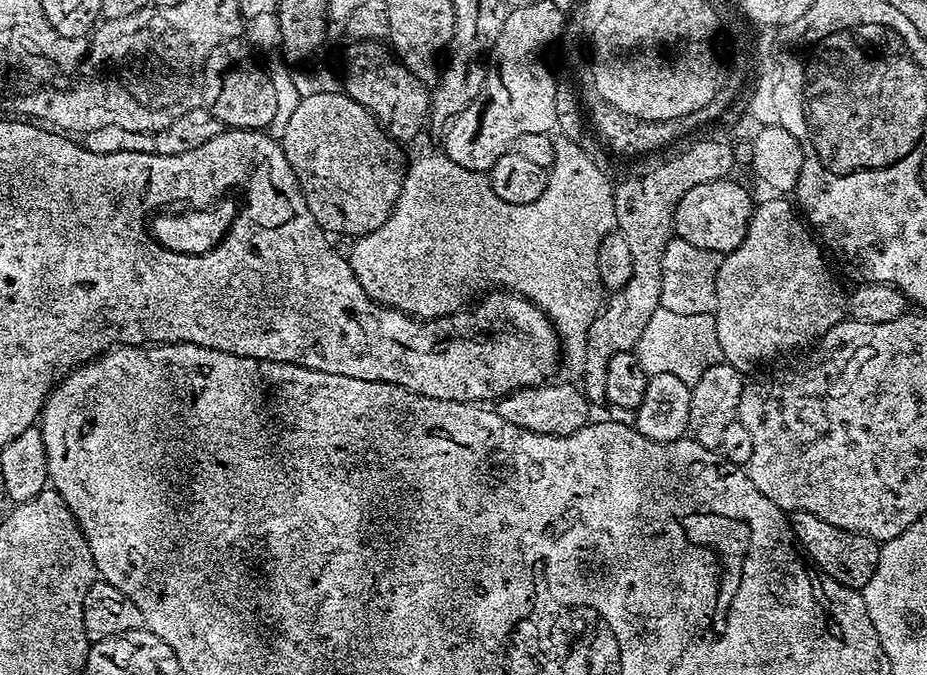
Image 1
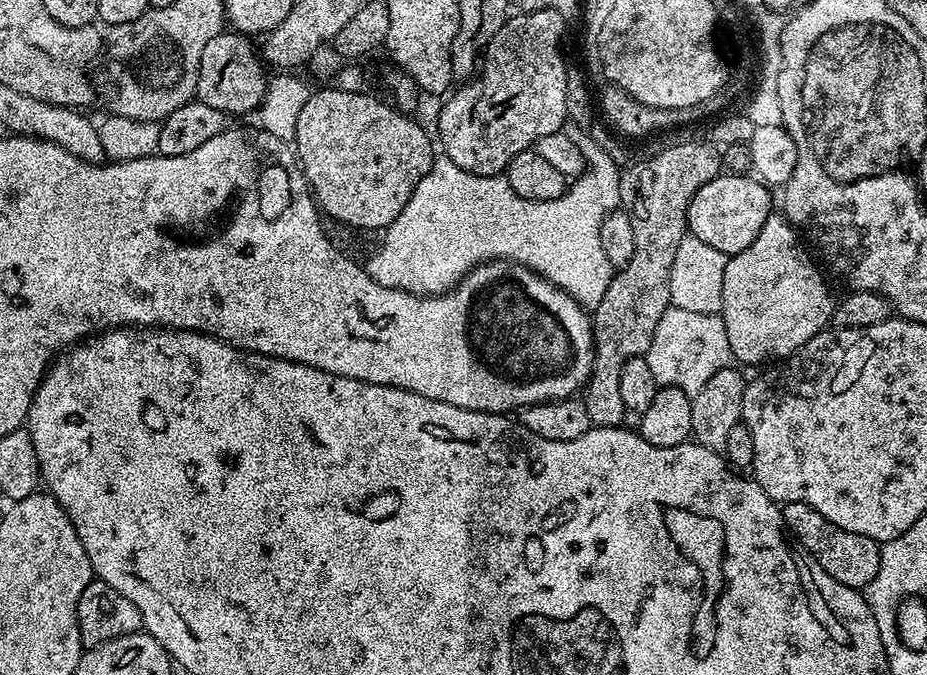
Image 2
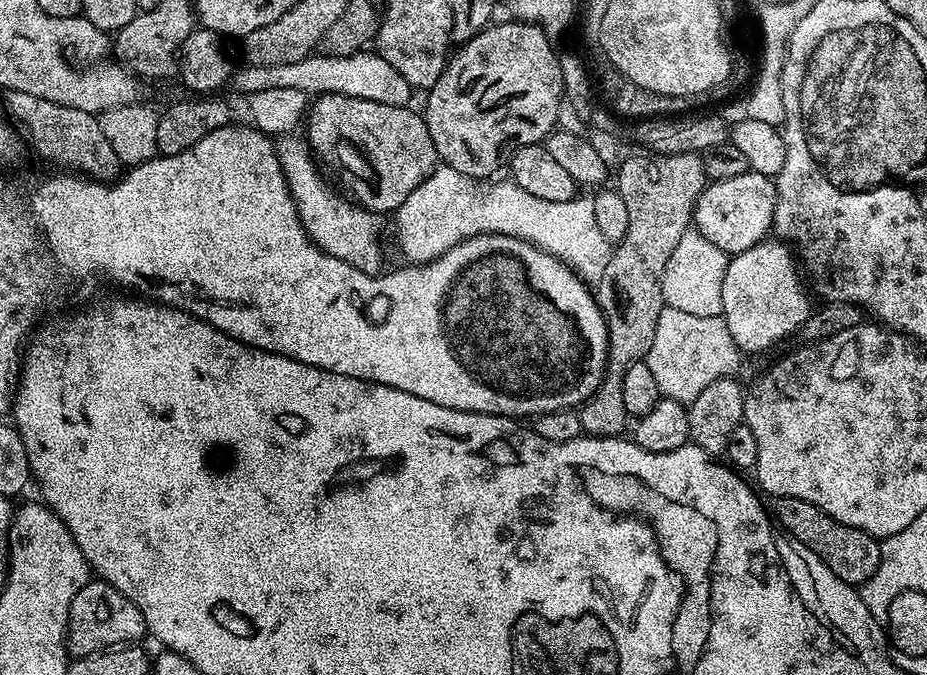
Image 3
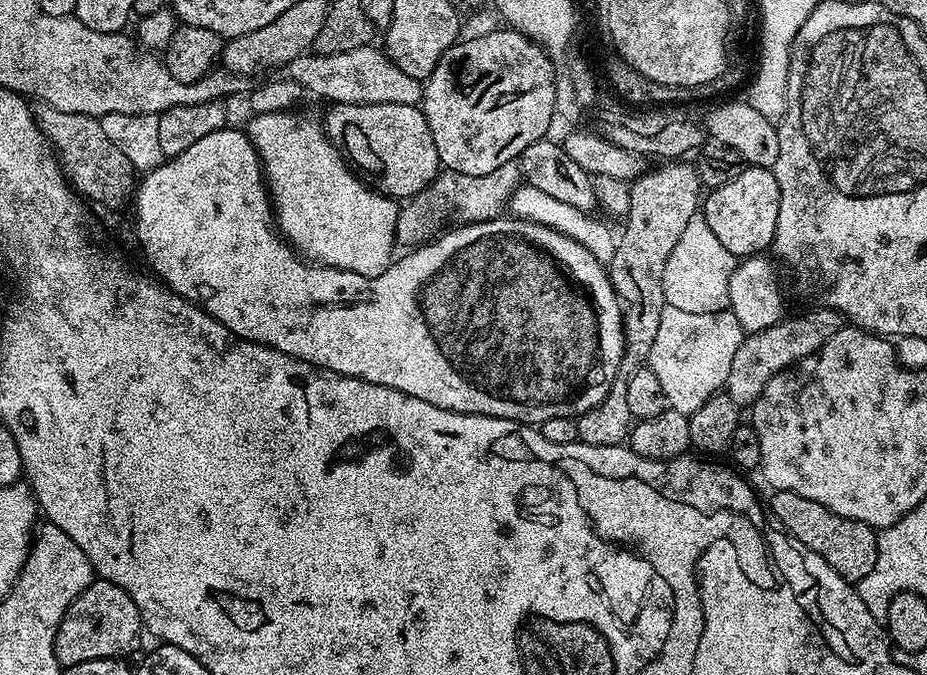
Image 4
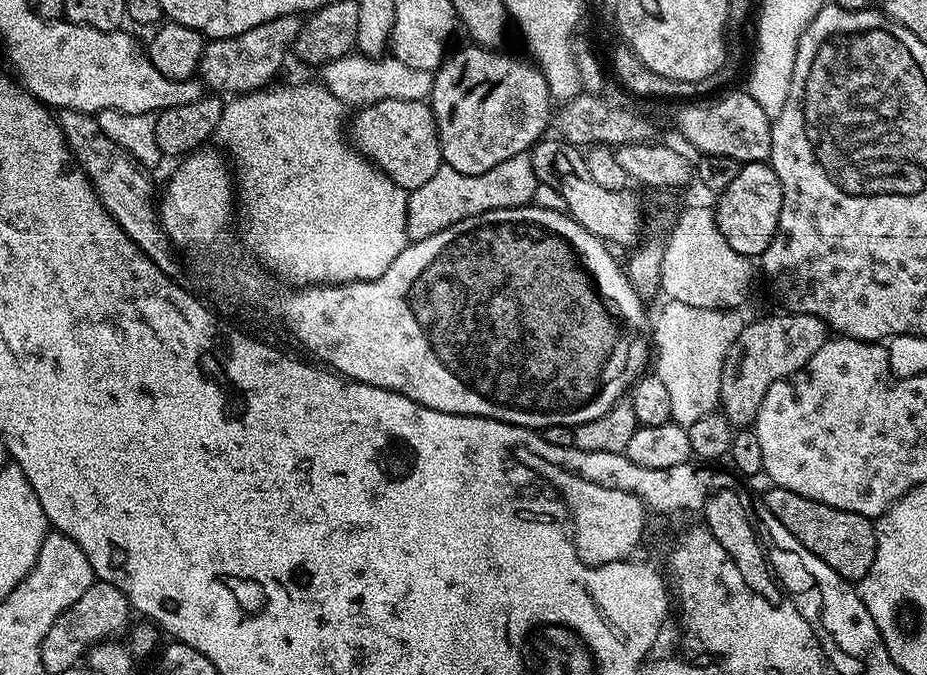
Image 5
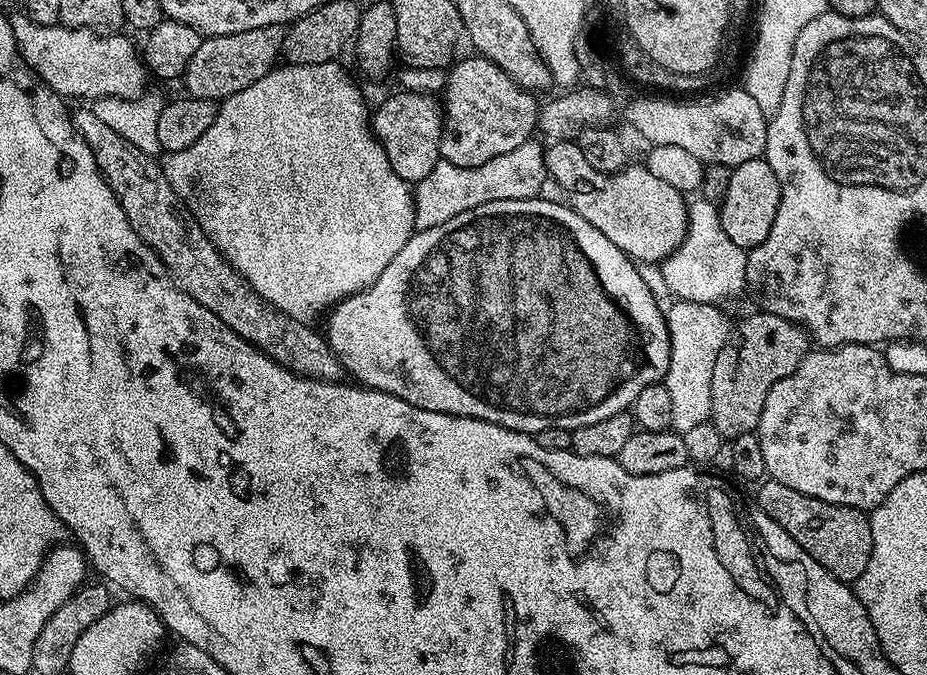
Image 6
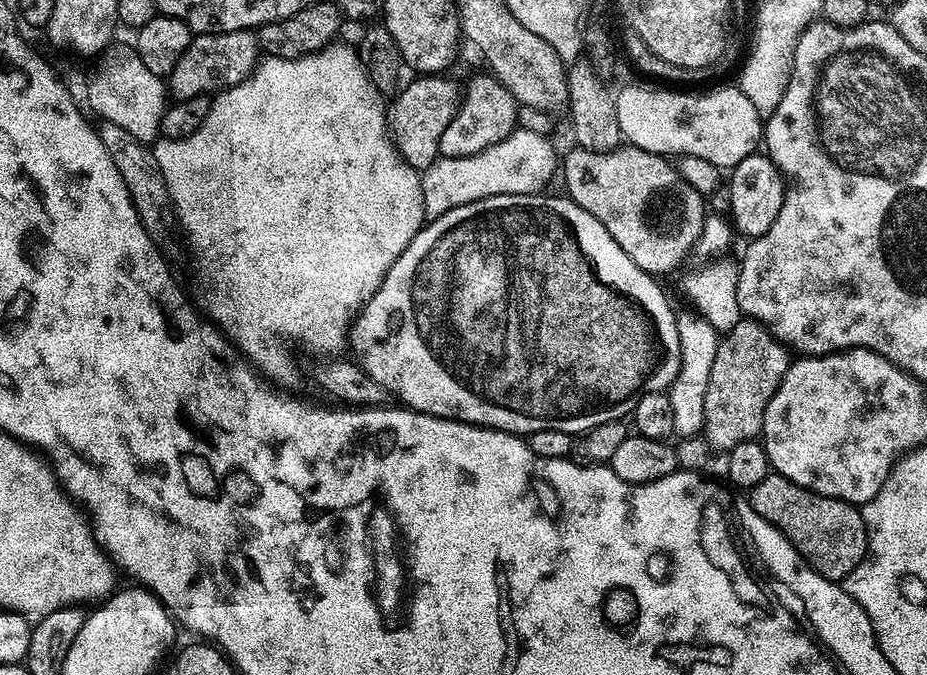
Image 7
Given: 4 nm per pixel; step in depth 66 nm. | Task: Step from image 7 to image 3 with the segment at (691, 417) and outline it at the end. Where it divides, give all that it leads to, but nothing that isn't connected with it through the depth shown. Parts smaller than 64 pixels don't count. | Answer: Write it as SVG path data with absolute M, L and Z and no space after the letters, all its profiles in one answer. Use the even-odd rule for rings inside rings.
M665 307L662 314L658 314L658 326L654 329L654 343L650 346L646 362L658 381L658 390L661 397L677 400L682 405L690 405L710 382L718 382L723 376L735 377L740 368L742 351L735 344L734 337L723 315L702 318L698 314L685 314L682 310Z

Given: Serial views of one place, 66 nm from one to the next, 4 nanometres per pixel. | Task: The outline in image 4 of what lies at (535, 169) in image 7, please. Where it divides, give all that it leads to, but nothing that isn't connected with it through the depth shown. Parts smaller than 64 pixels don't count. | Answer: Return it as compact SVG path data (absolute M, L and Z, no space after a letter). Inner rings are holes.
M516 160L506 162L506 166L498 166L498 170L490 170L490 174L471 176L458 174L447 170L440 175L417 196L411 197L400 208L398 222L396 223L396 244L404 250L419 248L431 237L428 226L428 202L436 212L444 216L453 216L453 221L460 224L473 224L483 220L495 220L511 205L512 196L522 186L520 165Z

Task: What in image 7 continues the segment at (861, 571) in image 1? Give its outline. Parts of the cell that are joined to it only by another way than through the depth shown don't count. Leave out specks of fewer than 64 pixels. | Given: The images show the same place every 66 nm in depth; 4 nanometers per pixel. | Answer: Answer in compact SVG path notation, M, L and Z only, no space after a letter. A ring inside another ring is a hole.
M775 474L762 478L762 482L751 488L747 496L749 506L757 512L755 515L772 525L783 539L789 540L794 550L798 550L798 554L804 559L804 563L818 574L822 574L822 578L843 582L868 554L868 531L864 525L864 513L857 505L848 504L838 498L820 496L817 492L811 492L790 482L785 476Z

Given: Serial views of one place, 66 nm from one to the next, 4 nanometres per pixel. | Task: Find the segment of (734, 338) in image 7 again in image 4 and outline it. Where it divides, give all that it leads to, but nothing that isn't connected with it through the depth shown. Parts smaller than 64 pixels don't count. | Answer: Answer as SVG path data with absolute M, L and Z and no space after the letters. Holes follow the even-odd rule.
M817 307L816 312L808 312L805 316L792 316L780 319L776 324L761 332L749 332L734 354L734 362L730 362L730 378L726 385L727 395L732 397L738 406L750 406L762 394L766 382L774 378L782 370L791 368L802 358L814 354L838 330L846 327L844 315L829 308Z

